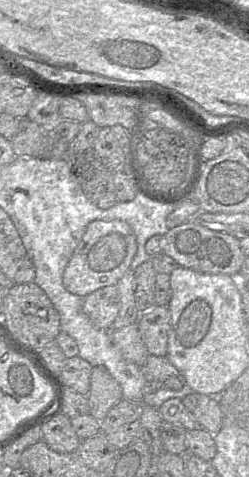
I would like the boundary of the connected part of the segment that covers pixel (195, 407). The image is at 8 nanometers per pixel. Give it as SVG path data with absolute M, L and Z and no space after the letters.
M192 393L182 403L200 427L215 434L224 424L224 414L217 396Z

